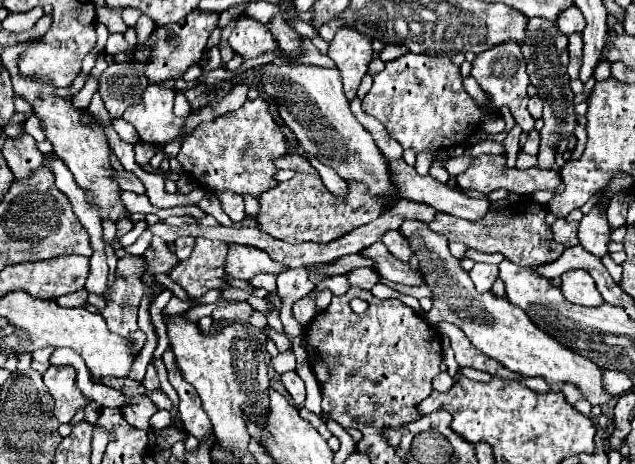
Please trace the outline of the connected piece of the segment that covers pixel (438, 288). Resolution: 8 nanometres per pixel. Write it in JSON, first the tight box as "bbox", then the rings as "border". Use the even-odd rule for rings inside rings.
{"bbox":[401,220,613,406],"border":[[[411,220],[403,222],[401,232],[405,234],[405,238],[409,238],[413,252],[419,256],[419,266],[425,282],[435,294],[433,308],[425,314],[431,324],[445,320],[459,326],[473,342],[473,346],[477,346],[493,360],[501,362],[511,372],[517,372],[521,376],[539,376],[549,382],[549,386],[559,382],[573,384],[591,406],[605,406],[613,400],[613,396],[605,392],[601,366],[563,346],[553,336],[547,336],[547,332],[537,328],[521,308],[509,304],[507,298],[495,298],[491,292],[479,294],[473,288],[469,274],[459,268],[459,258],[451,256],[445,236],[431,232],[423,222]]]}

